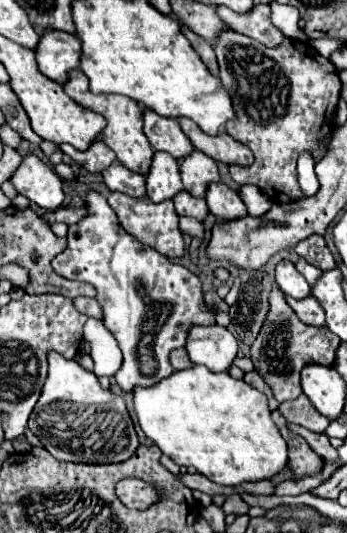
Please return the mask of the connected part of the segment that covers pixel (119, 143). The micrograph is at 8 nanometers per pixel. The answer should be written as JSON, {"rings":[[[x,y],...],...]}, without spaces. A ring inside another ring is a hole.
{"rings":[[[79,70],[71,72],[69,82],[63,88],[69,94],[69,98],[75,100],[79,106],[89,108],[89,110],[107,118],[107,130],[103,130],[103,142],[117,154],[117,160],[125,168],[129,168],[137,174],[147,174],[151,168],[151,160],[153,160],[155,150],[151,148],[151,144],[147,142],[147,138],[143,134],[143,110],[139,106],[135,106],[135,102],[131,102],[131,98],[123,98],[119,94],[93,94],[93,92],[89,92],[87,76]]]}

